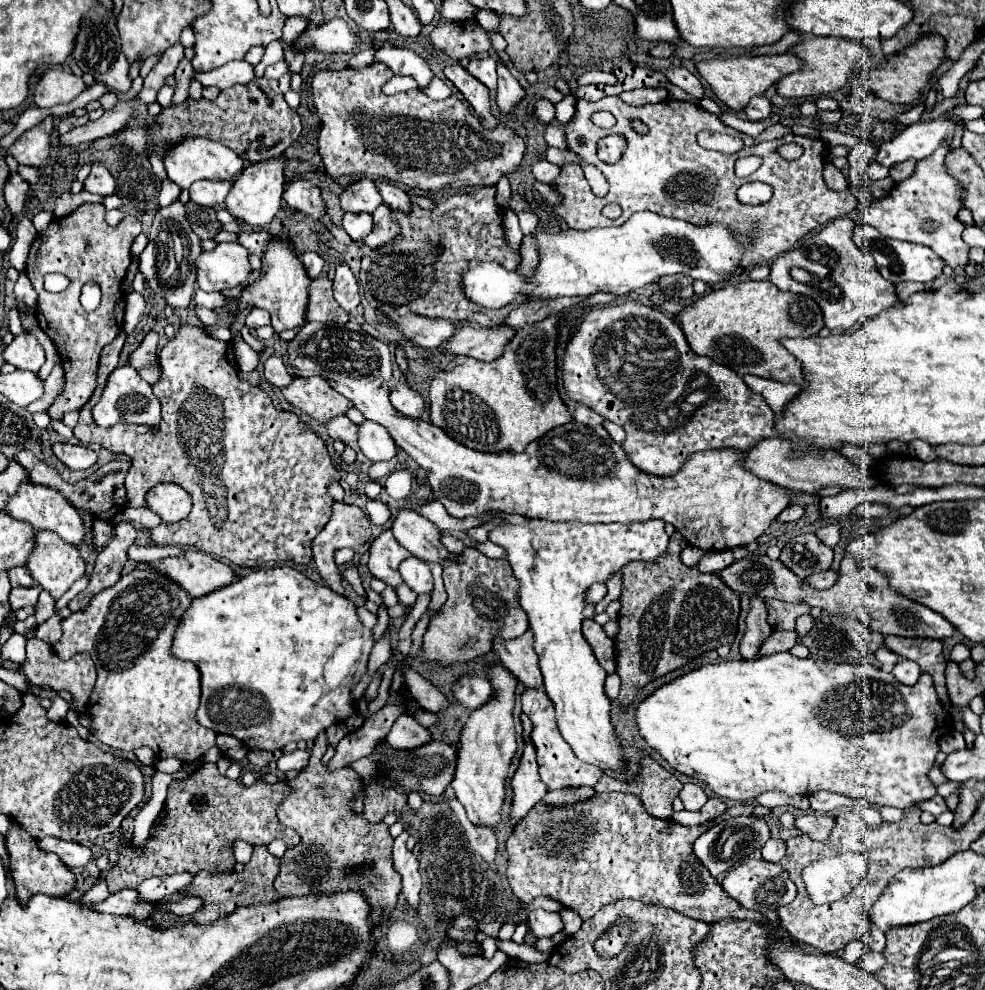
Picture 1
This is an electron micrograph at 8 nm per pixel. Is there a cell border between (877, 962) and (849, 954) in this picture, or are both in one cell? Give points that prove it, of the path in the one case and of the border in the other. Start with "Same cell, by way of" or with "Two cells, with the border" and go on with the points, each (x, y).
Two cells, with the border (857, 965), (857, 962), (859, 961), (861, 954), (863, 954), (863, 950), (867, 947)

